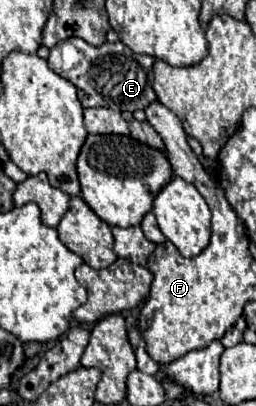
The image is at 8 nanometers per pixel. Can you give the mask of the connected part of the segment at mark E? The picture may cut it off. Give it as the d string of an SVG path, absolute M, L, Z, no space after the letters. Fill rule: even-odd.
M69 37L51 49L51 55L47 61L49 61L49 67L57 75L69 79L77 87L77 95L79 95L79 101L83 107L107 107L107 109L113 109L119 113L123 113L127 109L129 113L133 113L133 111L145 111L151 103L157 101L157 95L153 89L153 63L155 63L155 59L149 55L133 53L121 41L117 41L117 43L105 41L103 45L93 47L93 45L85 43L83 39Z

